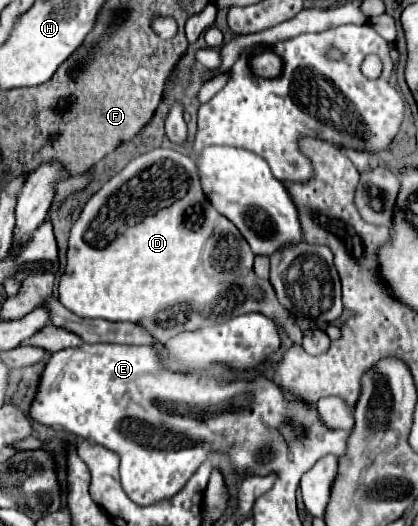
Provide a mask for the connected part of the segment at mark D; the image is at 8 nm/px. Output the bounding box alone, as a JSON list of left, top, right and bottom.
[58,148,300,342]

